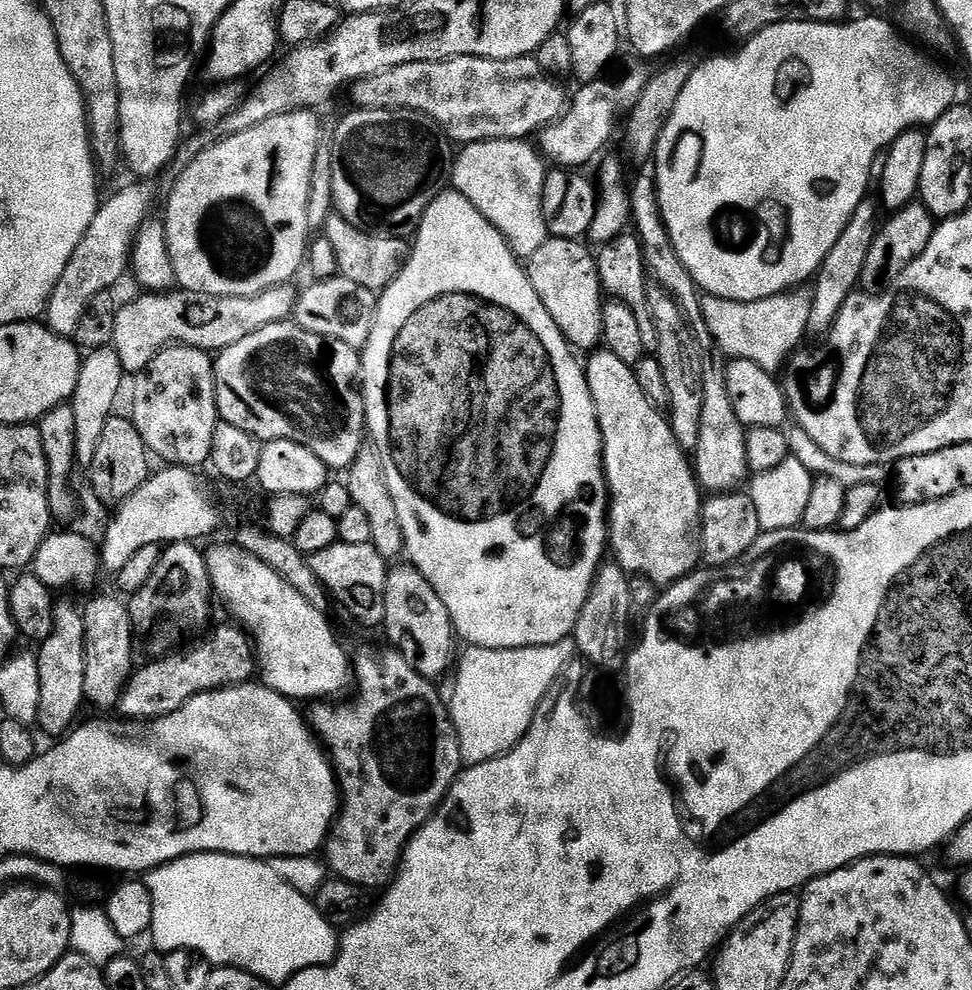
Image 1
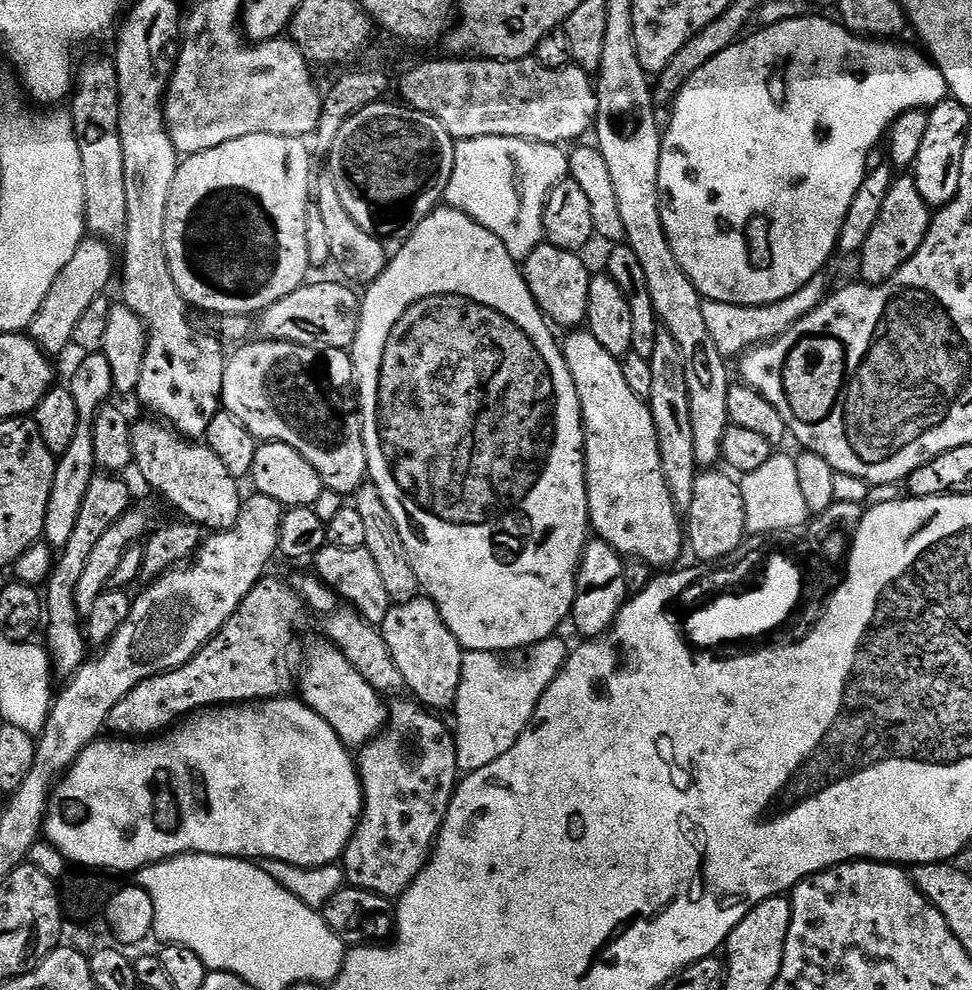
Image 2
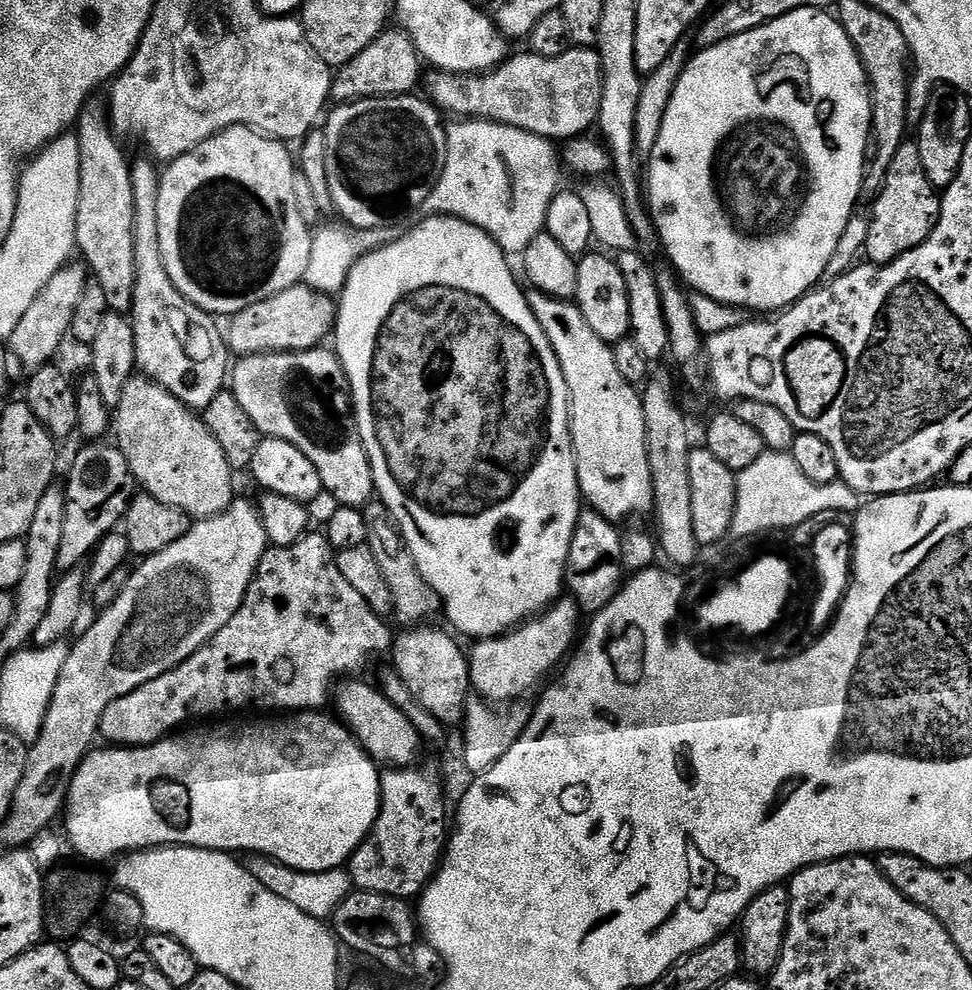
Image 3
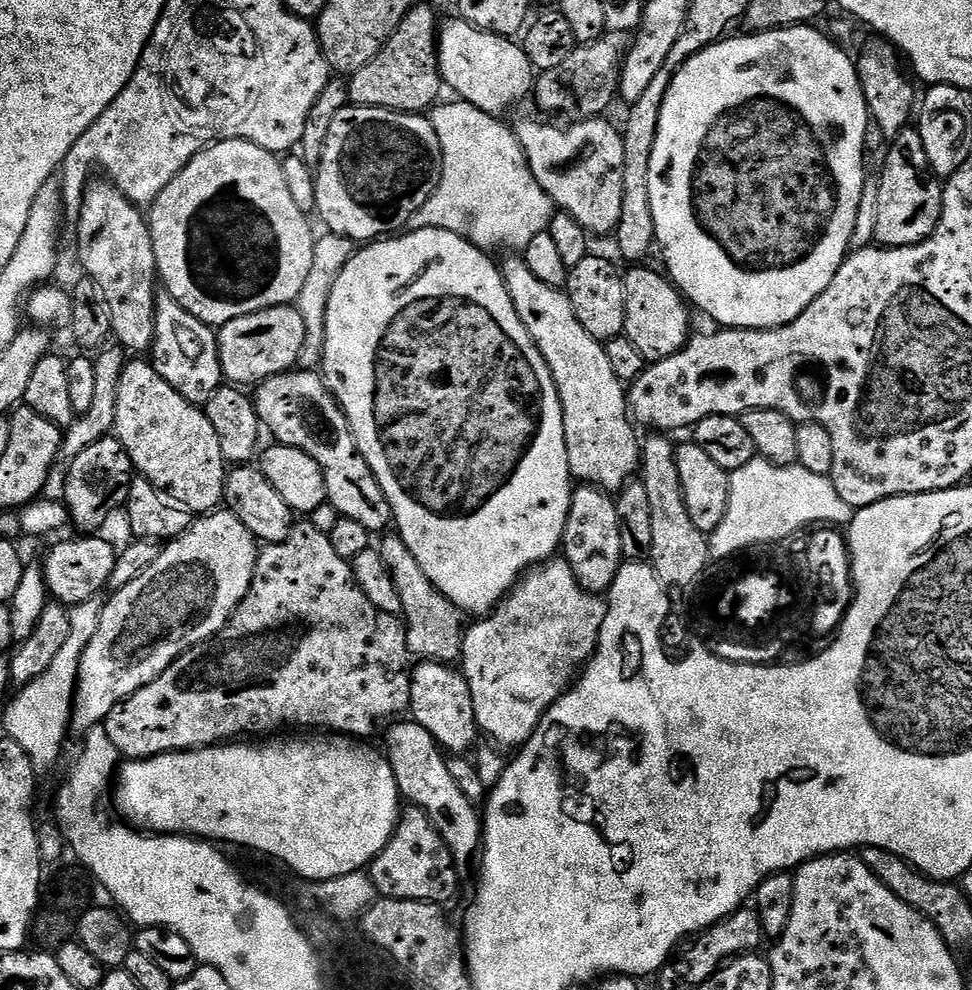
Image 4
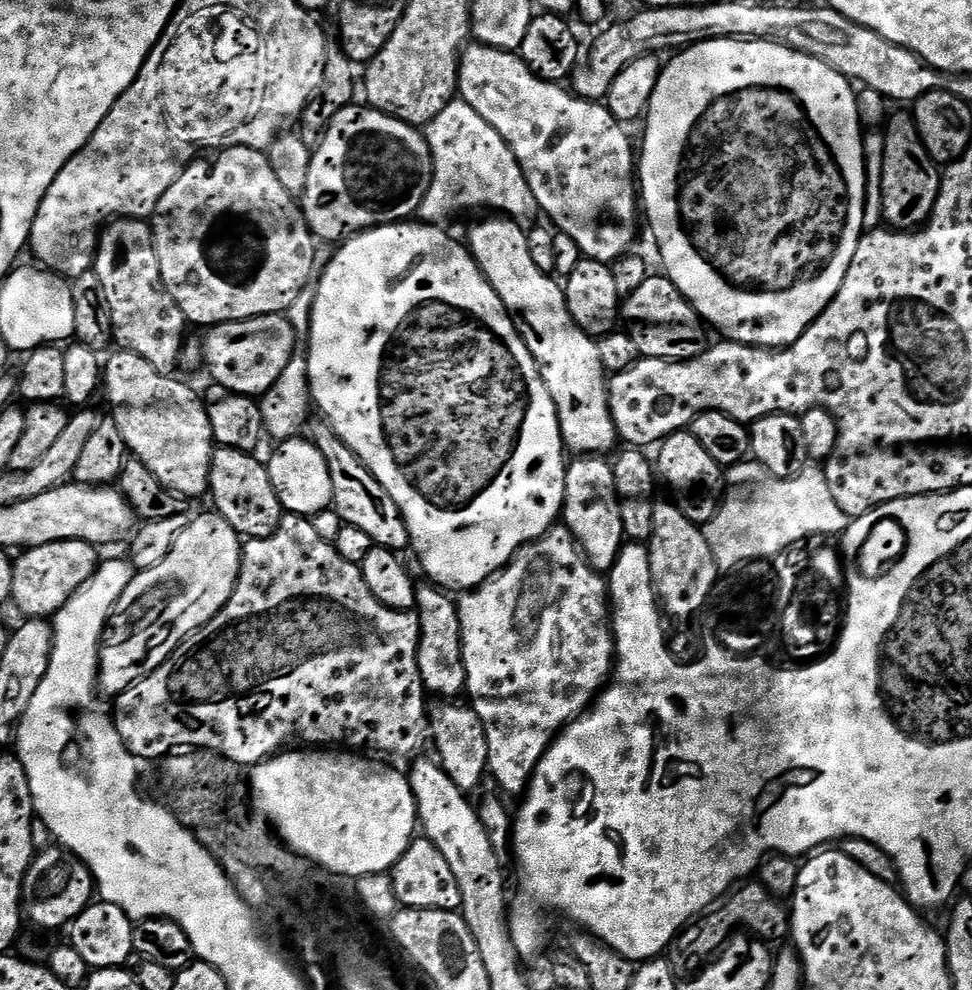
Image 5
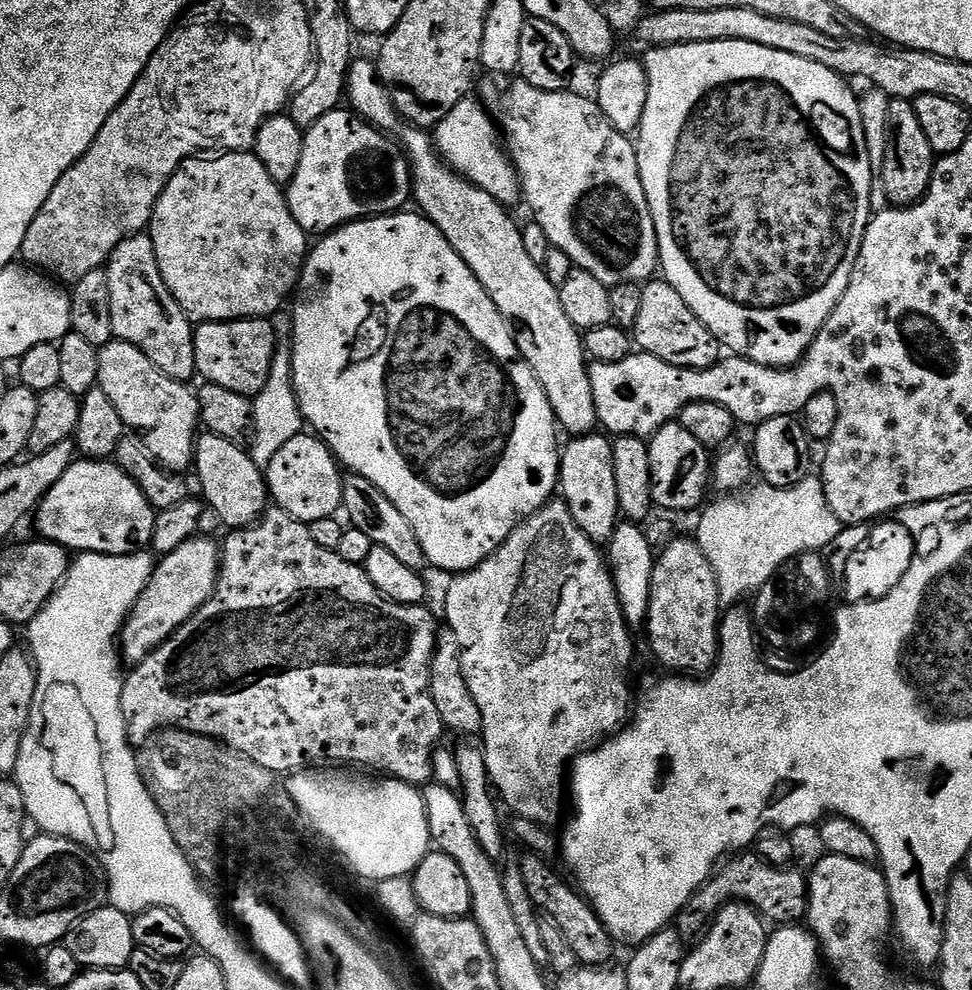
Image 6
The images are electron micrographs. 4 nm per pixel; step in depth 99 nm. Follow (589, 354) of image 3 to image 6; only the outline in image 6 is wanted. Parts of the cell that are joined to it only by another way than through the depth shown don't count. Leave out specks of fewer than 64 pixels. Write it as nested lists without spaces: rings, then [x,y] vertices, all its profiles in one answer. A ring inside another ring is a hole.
[[[415,126],[405,127],[405,132],[398,136],[399,143],[412,165],[412,195],[417,209],[440,231],[454,246],[454,250],[470,266],[474,278],[482,282],[486,294],[498,306],[498,310],[508,321],[512,335],[516,337],[516,345],[522,358],[534,370],[546,398],[556,415],[557,425],[569,433],[569,437],[587,436],[595,433],[598,428],[596,407],[594,406],[594,390],[590,390],[590,374],[588,369],[590,361],[584,351],[584,341],[580,329],[566,318],[566,310],[562,310],[562,298],[557,285],[550,283],[546,278],[543,267],[526,254],[526,245],[522,242],[522,228],[512,221],[507,207],[499,204],[486,190],[474,186],[464,177],[452,171],[440,158],[436,151],[433,137],[425,129]]]

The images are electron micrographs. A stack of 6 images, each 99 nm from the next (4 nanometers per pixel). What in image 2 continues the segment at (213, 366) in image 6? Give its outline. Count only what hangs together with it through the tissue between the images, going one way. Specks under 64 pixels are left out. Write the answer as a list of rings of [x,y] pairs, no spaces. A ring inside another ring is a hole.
[[[332,280],[325,284],[312,283],[306,282],[298,290],[286,294],[286,298],[274,302],[274,306],[259,313],[259,335],[265,340],[305,344],[311,348],[351,349],[360,325],[361,297],[357,289],[344,282],[335,284]]]

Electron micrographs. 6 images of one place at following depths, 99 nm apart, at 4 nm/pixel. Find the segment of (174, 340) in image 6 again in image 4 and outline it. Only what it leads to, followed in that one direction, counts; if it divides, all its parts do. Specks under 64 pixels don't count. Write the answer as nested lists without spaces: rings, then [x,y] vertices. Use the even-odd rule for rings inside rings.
[[[93,179],[89,183],[80,207],[76,230],[76,240],[80,243],[80,264],[84,267],[83,275],[89,280],[98,282],[98,287],[106,294],[110,305],[110,322],[115,343],[129,353],[132,351],[132,354],[144,354],[151,349],[152,339],[156,333],[158,273],[152,231],[148,229],[145,213],[131,200],[126,199],[122,190],[118,190],[116,185],[107,179],[99,179]]]

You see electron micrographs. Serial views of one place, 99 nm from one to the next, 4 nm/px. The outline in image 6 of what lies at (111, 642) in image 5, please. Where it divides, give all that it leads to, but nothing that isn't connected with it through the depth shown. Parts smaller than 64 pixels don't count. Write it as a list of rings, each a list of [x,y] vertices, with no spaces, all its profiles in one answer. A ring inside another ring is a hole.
[[[200,539],[187,540],[153,567],[150,582],[146,590],[142,590],[118,637],[118,648],[125,665],[135,666],[143,662],[214,594],[216,579],[220,576],[221,549],[217,541],[215,544],[212,540]]]

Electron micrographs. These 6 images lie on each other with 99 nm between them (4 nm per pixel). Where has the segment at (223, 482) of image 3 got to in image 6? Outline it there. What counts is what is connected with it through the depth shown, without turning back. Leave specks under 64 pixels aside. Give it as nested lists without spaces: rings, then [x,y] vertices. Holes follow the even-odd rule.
[[[112,339],[108,345],[100,349],[98,354],[98,378],[96,383],[102,390],[102,394],[107,394],[110,402],[118,410],[122,417],[125,429],[131,430],[136,434],[143,434],[150,454],[169,472],[184,474],[193,467],[196,454],[196,442],[200,423],[200,397],[195,391],[188,389],[189,385],[183,380],[175,380],[166,374],[142,350],[130,346],[121,340]]]

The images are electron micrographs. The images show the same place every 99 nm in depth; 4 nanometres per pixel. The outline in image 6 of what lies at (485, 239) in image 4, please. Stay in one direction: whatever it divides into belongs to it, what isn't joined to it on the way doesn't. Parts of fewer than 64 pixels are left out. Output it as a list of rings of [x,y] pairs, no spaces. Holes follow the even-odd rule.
[[[466,98],[458,102],[458,106],[454,106],[454,110],[450,110],[450,114],[446,114],[446,118],[442,118],[442,122],[436,125],[434,143],[441,160],[452,171],[470,181],[474,186],[486,190],[490,198],[494,198],[499,204],[505,206],[521,203],[520,177],[512,167],[507,151],[502,147],[502,140],[498,135],[498,128],[493,117],[479,99]]]

